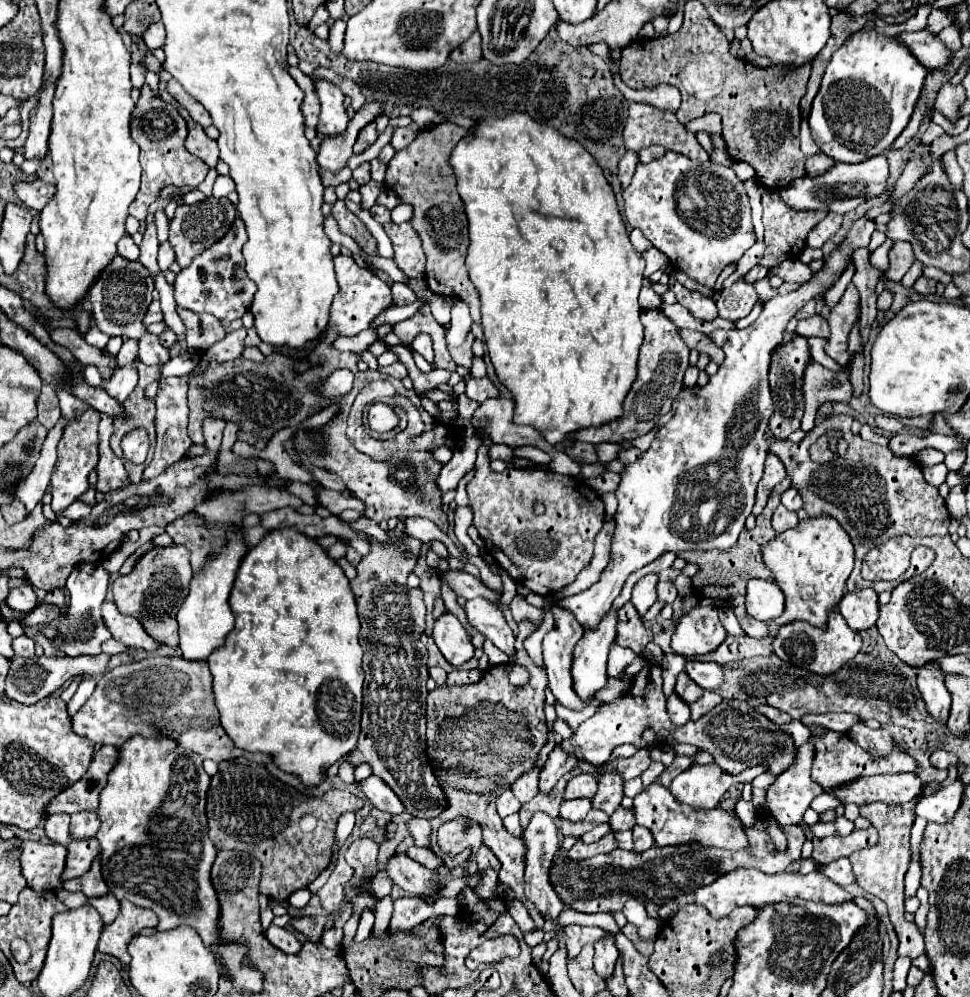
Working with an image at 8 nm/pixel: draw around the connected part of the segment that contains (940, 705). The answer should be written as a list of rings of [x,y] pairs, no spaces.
[[[925,664],[917,676],[917,688],[933,720],[945,724],[951,708],[951,696],[945,688],[943,672],[933,664]]]

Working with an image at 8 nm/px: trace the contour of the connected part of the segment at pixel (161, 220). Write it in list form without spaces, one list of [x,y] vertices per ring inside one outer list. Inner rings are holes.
[[[164,210],[154,213],[155,223],[157,227],[157,237],[159,242],[165,242],[169,236],[169,222],[166,218]]]

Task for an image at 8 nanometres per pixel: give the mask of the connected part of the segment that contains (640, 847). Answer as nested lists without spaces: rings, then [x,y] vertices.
[[[635,826],[633,828],[633,850],[635,852],[645,852],[645,850],[649,850],[651,846],[653,846],[653,836],[651,836],[651,832],[647,830],[647,828],[643,828],[643,826]]]

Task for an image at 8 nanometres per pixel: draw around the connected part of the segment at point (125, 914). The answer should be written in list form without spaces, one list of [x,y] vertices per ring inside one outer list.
[[[121,900],[121,912],[115,922],[111,922],[109,926],[103,928],[97,950],[101,954],[109,954],[109,956],[119,958],[121,964],[127,966],[131,960],[131,956],[127,954],[129,940],[135,934],[139,934],[139,930],[153,928],[153,926],[157,926],[155,912],[151,912],[147,908],[137,908],[135,904]]]

